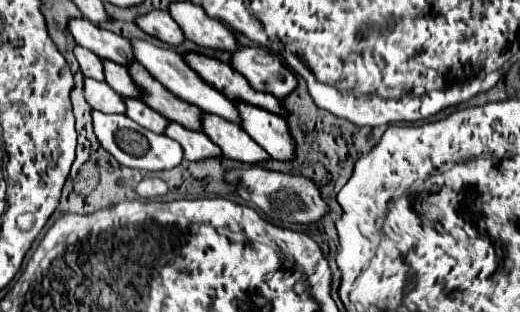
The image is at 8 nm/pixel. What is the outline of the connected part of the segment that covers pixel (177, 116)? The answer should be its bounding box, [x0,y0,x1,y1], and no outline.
[129,62,203,130]

